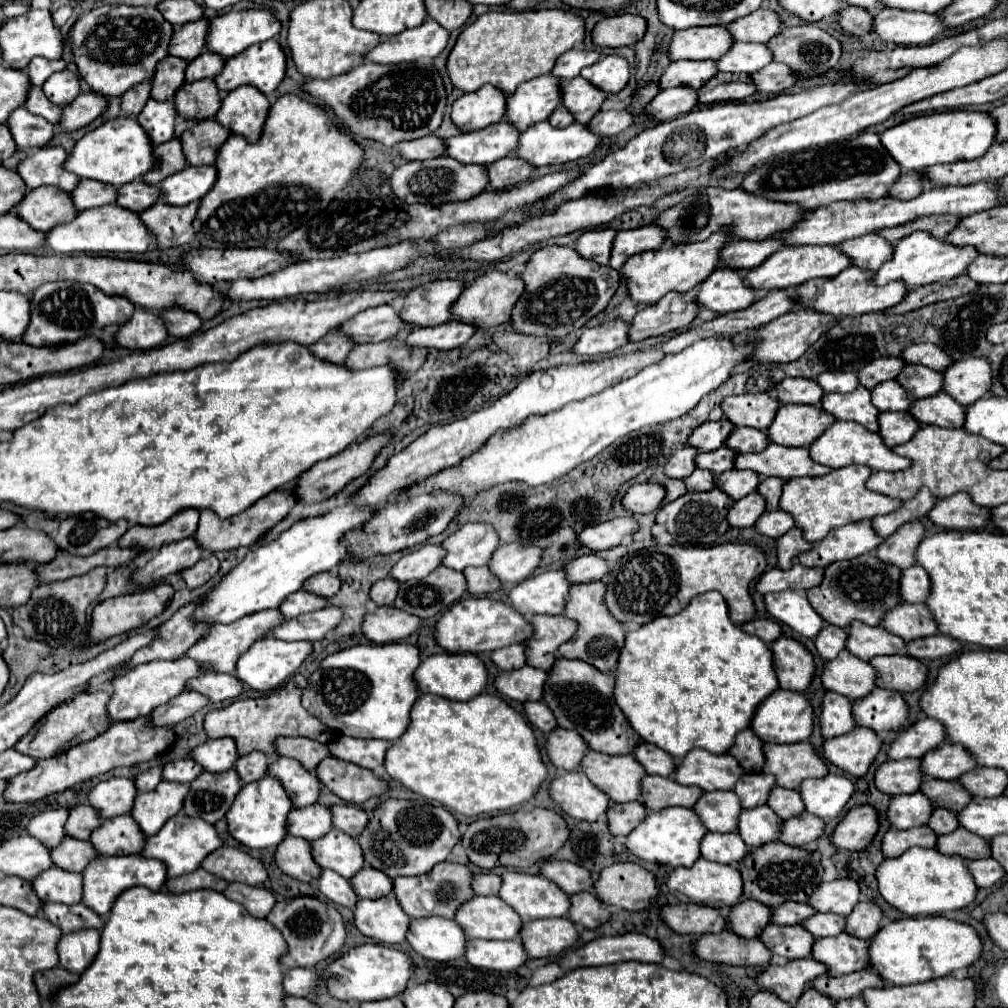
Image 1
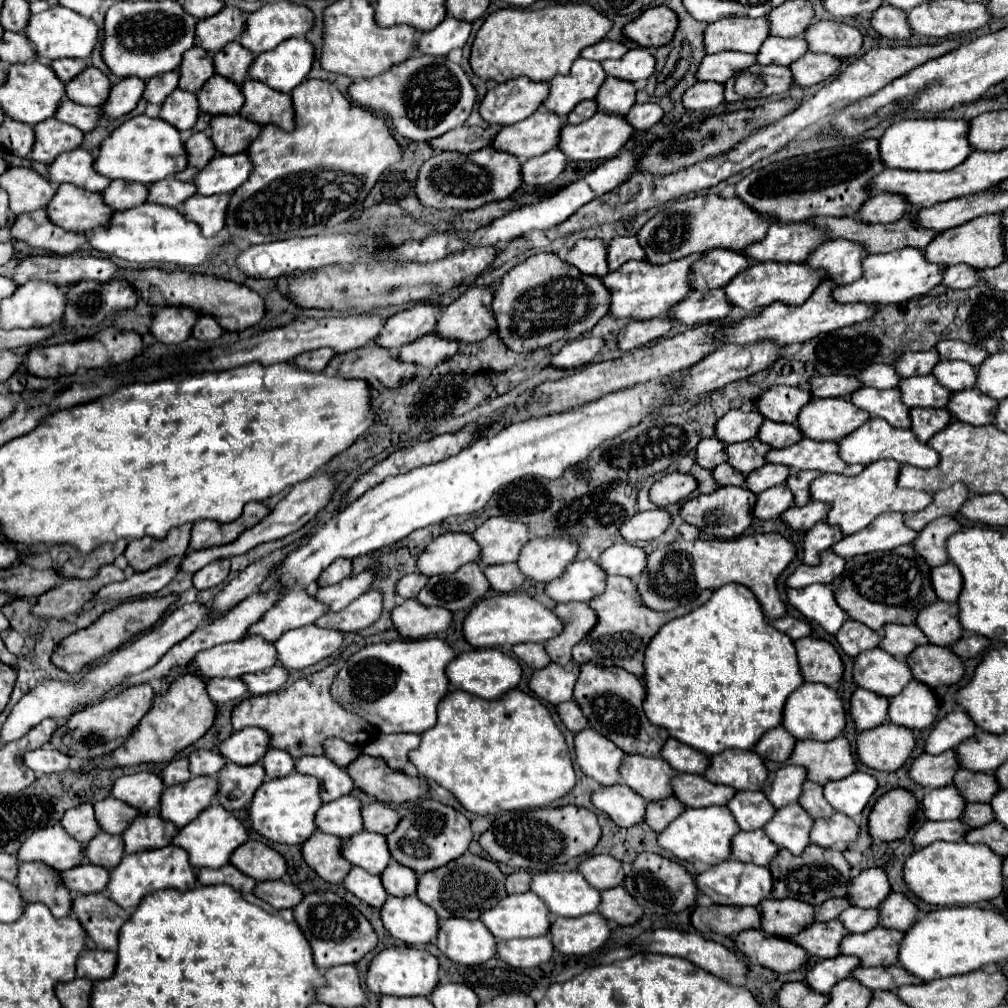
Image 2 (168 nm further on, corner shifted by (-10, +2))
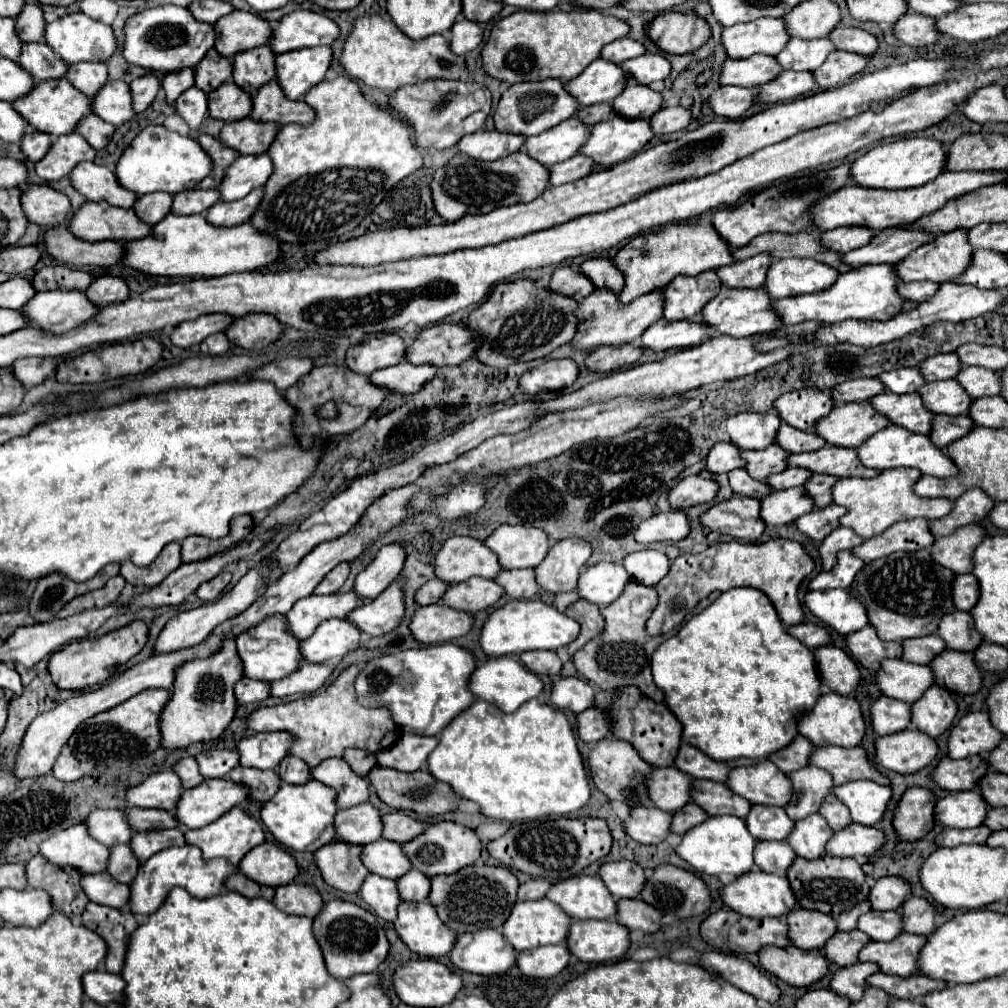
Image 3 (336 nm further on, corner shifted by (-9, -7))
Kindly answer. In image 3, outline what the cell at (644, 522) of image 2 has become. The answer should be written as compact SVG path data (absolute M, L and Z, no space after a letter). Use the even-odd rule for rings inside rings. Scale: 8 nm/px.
M683 511L655 513L645 519L635 531L637 543L657 543L657 541L681 541L689 533L689 521Z

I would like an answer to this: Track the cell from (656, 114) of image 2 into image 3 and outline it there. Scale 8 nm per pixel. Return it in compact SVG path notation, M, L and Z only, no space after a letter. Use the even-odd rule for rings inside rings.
M681 105L677 107L661 107L651 119L651 131L655 135L665 135L665 133L673 133L673 131L681 131L689 125L691 121L691 113L689 109L683 109Z

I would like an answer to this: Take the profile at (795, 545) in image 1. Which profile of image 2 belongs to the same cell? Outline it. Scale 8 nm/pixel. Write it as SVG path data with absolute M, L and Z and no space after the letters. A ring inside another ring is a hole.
M818 522L812 530L806 532L804 538L804 562L810 566L816 566L820 562L820 552L830 548L832 544L840 542L844 534L838 526L830 526L826 522Z

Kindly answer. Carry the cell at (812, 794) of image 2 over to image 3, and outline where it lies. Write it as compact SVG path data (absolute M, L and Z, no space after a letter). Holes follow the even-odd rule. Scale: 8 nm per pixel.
M827 795L821 809L819 809L819 815L829 823L831 829L839 831L843 827L847 827L851 823L851 817L847 813L847 807L841 805L839 801L835 801L835 795Z

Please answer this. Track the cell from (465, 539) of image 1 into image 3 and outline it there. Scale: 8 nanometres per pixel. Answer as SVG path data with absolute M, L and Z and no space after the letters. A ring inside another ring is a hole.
M499 525L483 543L497 553L503 569L537 567L549 549L547 535L525 525Z

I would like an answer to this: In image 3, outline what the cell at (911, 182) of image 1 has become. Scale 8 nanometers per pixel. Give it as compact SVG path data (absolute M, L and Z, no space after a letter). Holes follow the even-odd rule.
M837 227L823 233L831 249L839 249L839 253L847 253L851 249L867 245L873 239L873 235L875 235L875 229L869 229L869 227Z

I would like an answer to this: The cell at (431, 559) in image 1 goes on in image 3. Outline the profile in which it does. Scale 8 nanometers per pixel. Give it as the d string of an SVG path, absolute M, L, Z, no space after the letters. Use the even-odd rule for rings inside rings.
M451 537L443 543L435 557L435 577L447 585L461 583L469 577L493 579L499 571L499 561L491 549L471 537ZM483 573L483 575L471 575Z

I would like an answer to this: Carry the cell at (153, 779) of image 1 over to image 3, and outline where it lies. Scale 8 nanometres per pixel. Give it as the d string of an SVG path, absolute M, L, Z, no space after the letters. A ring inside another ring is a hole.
M185 757L185 759L181 759L181 761L173 767L173 771L179 775L181 785L183 785L185 789L197 787L197 785L203 781L203 777L201 777L201 773L199 773L199 767L197 767L195 757Z

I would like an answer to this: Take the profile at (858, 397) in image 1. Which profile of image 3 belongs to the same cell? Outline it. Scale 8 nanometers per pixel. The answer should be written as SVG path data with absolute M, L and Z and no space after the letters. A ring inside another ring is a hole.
M879 393L869 401L873 409L879 415L887 417L893 425L905 427L907 431L921 433L921 435L927 435L931 431L933 413L923 407L921 397L917 393L909 393L909 395Z

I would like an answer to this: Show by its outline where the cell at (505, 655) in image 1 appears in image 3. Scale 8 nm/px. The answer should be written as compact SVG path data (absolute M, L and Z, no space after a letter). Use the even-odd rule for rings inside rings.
M525 651L521 653L521 663L529 671L537 675L547 675L547 677L557 677L563 665L555 651Z

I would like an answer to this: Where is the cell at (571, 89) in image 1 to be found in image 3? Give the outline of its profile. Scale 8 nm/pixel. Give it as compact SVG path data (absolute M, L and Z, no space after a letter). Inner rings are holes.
M627 85L619 97L613 101L613 113L627 119L649 119L659 107L663 99L659 93L651 91L645 85Z

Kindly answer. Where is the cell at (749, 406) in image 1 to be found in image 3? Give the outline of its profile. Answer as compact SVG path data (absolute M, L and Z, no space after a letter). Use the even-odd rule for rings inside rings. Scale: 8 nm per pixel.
M801 389L781 395L773 407L783 423L789 423L801 431L811 431L815 421L831 411L833 401L829 393L819 389Z

